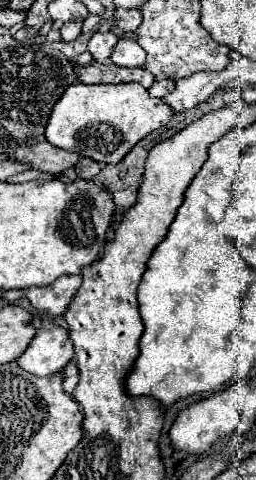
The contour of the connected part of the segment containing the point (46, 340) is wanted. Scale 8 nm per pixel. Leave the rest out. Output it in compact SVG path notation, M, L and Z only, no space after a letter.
M50 325L34 335L28 351L20 355L18 365L36 377L46 377L52 373L60 373L72 359L72 355L74 349L68 331L64 327Z

